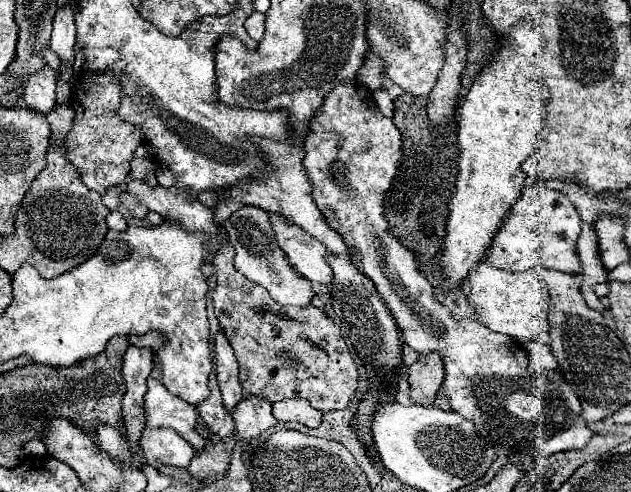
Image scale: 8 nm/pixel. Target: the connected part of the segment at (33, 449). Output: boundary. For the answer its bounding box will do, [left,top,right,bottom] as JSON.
[23,439,48,457]

